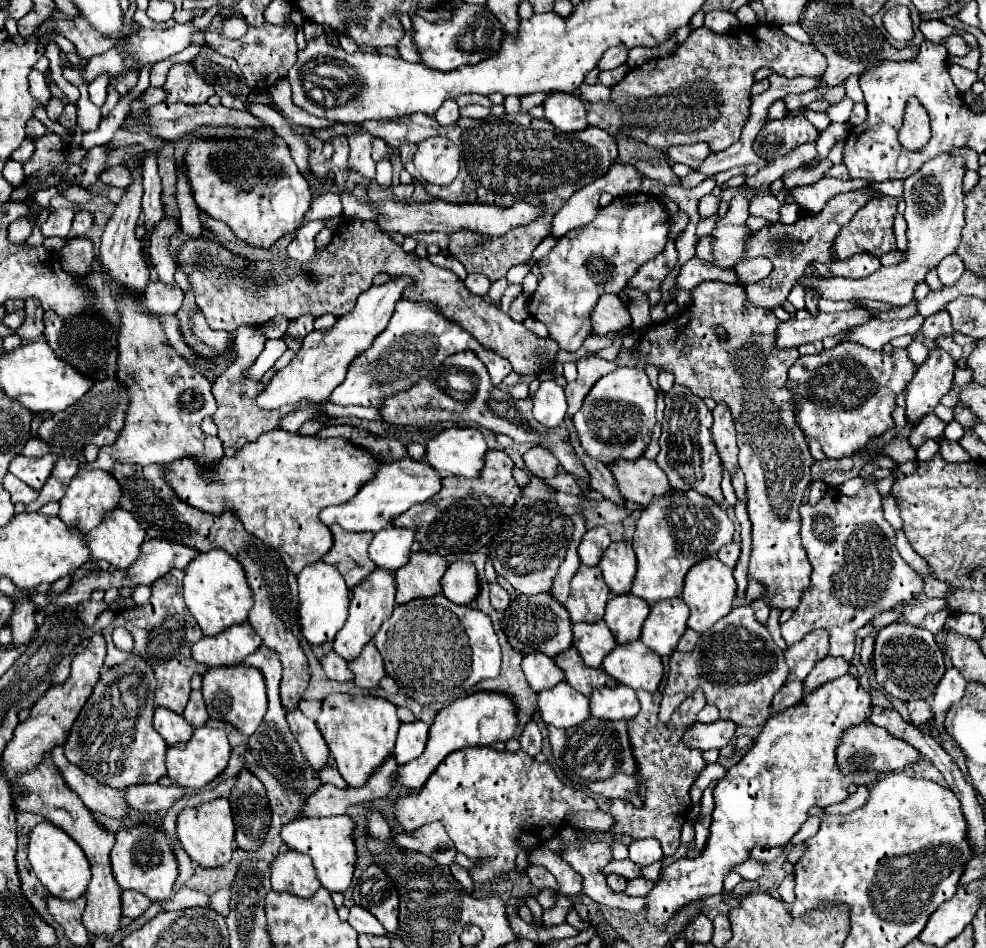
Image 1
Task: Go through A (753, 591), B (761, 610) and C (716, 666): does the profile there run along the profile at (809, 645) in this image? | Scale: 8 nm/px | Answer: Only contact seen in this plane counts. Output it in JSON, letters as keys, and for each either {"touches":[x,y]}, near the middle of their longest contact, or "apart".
{"A":"apart","B":"apart","C":{"touches":[786,665]}}

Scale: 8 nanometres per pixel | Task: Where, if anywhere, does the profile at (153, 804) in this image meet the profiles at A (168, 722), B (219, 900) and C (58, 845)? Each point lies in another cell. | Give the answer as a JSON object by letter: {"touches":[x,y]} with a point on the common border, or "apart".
{"A":"apart","B":"apart","C":"apart"}

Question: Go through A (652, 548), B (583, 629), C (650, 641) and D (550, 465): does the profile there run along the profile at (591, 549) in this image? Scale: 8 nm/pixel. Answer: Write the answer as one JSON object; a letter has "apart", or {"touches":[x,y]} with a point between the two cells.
{"A":"apart","B":"apart","C":"apart","D":"apart"}

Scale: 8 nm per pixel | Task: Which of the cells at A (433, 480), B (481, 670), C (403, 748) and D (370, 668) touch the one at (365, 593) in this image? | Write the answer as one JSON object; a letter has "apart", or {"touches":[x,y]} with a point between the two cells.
{"A":"apart","B":{"touches":[384,622]},"C":"apart","D":{"touches":[361,651]}}

